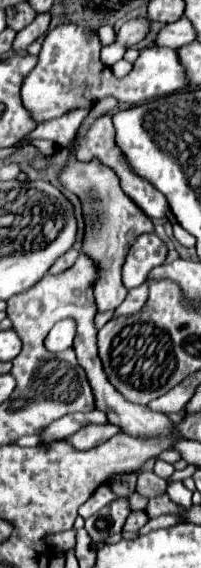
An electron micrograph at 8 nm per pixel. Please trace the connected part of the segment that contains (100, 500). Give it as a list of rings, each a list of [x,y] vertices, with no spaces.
[[[104,484],[94,492],[91,496],[91,500],[89,500],[89,506],[85,504],[85,506],[79,510],[79,514],[81,514],[83,518],[89,518],[117,498],[118,497],[112,492],[110,487]]]

